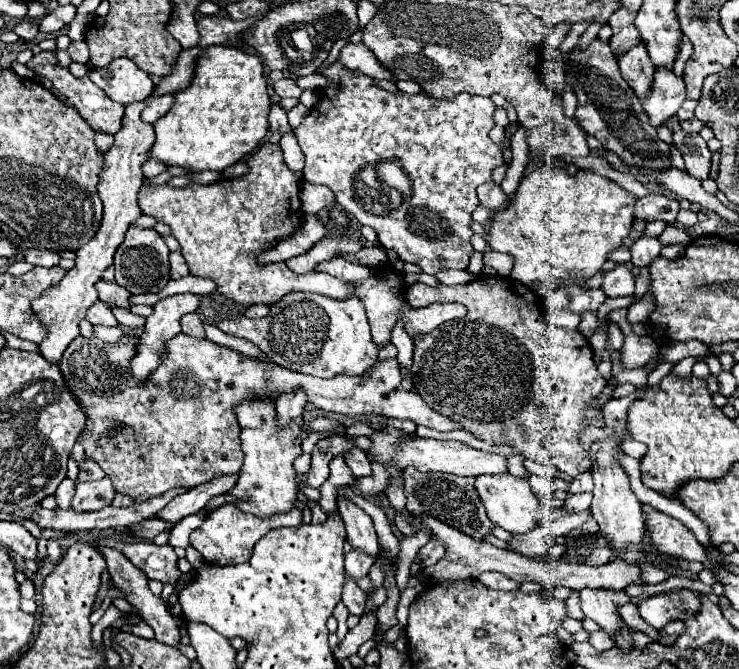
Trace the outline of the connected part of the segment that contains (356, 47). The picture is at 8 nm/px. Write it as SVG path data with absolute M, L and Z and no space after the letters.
M360 42L360 44L346 44L340 50L338 62L350 70L360 70L362 74L370 76L370 78L392 78L392 72L388 72L384 66L380 66L380 62L376 62L376 58L372 58L370 50Z

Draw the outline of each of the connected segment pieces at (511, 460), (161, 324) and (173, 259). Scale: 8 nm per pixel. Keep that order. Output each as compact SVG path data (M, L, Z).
M511 455L507 459L507 470L509 473L514 476L527 479L529 477L529 473L525 469L523 465L524 458L519 455Z
M178 294L178 296L168 296L164 300L160 300L156 306L154 306L154 312L152 316L148 316L146 320L146 326L144 326L144 332L142 336L138 338L138 346L136 346L136 354L134 358L130 360L130 376L138 382L138 384L144 384L150 374L162 364L162 356L166 356L166 342L180 334L180 318L188 312L194 312L200 304L200 298L196 294Z
M172 252L170 254L170 276L174 280L178 280L178 278L184 278L188 274L190 274L190 270L188 270L186 260L182 258L182 254L180 252Z

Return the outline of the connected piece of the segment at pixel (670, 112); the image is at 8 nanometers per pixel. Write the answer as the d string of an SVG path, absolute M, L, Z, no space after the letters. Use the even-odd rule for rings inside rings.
M660 70L654 72L654 82L650 86L650 92L646 94L644 112L650 118L650 124L654 128L662 126L670 116L674 116L680 108L680 104L686 100L684 80L674 76L672 70Z

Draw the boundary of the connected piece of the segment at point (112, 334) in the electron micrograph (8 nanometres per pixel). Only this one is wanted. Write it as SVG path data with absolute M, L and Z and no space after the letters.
M94 326L94 334L100 338L100 340L104 340L104 342L108 342L108 344L118 344L120 340L122 340L122 336L124 336L124 332L116 326L116 328L104 328L104 326Z

